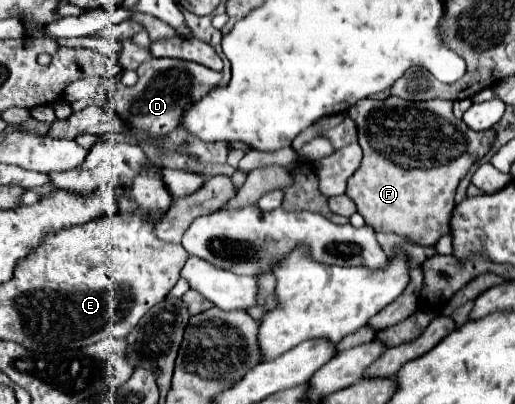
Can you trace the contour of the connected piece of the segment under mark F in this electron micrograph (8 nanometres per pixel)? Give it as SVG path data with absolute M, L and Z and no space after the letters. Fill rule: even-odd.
M394 95L384 101L360 99L348 109L348 115L356 121L358 143L364 155L360 167L348 179L346 195L356 203L366 225L370 225L376 233L384 229L384 233L396 233L424 247L436 245L438 239L450 231L450 217L456 207L454 193L460 179L478 159L486 155L490 139L494 139L494 131L474 131L466 127L462 119L452 115L452 101L444 99L406 101Z

